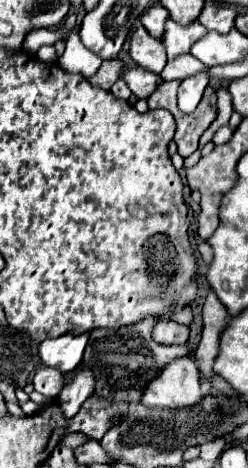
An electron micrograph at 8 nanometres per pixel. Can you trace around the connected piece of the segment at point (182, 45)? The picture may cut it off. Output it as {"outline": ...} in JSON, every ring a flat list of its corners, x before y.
{"outline":[[168,19,166,21,166,31,164,31,164,37,162,37,162,43,168,47,168,59,174,59,182,53,188,53,190,47,198,39,202,39,204,35,206,35,206,29,198,21,182,27,182,25,174,23,172,19]]}

